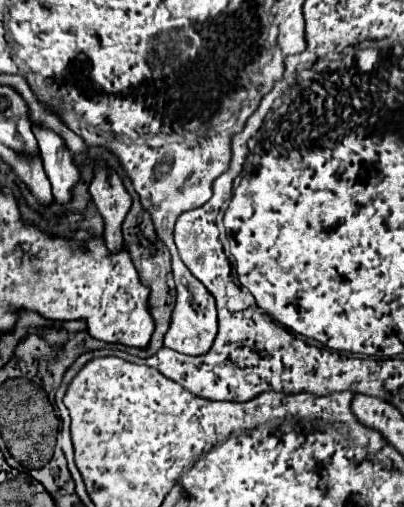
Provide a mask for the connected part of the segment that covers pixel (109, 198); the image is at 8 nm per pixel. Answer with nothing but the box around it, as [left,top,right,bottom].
[90,168,132,252]

